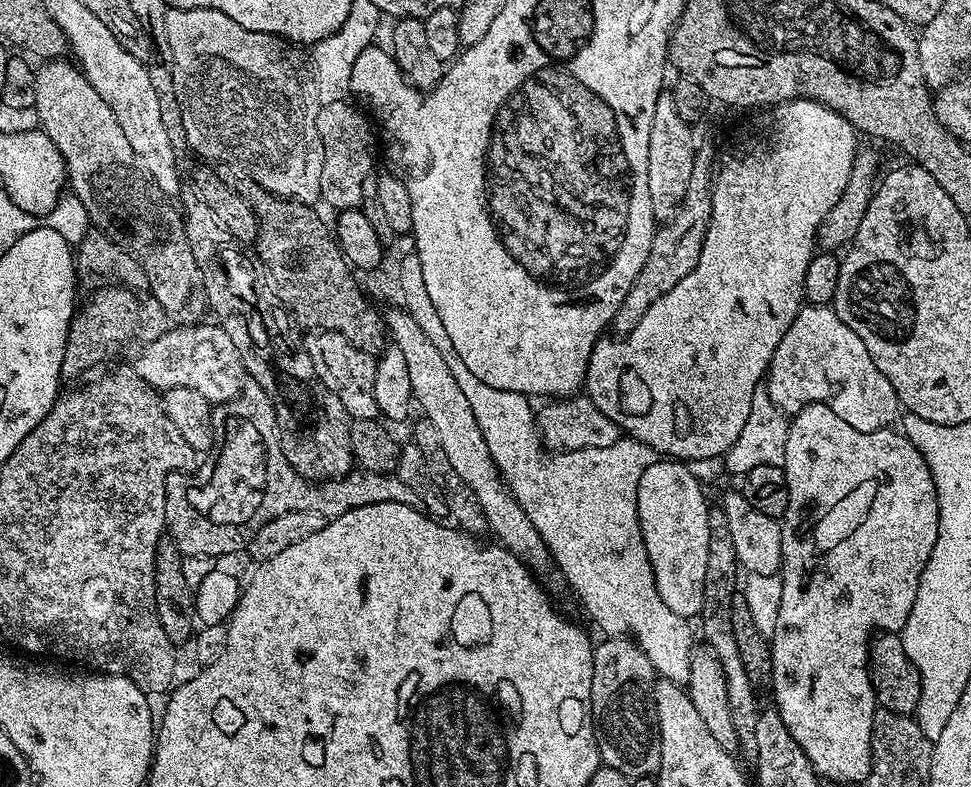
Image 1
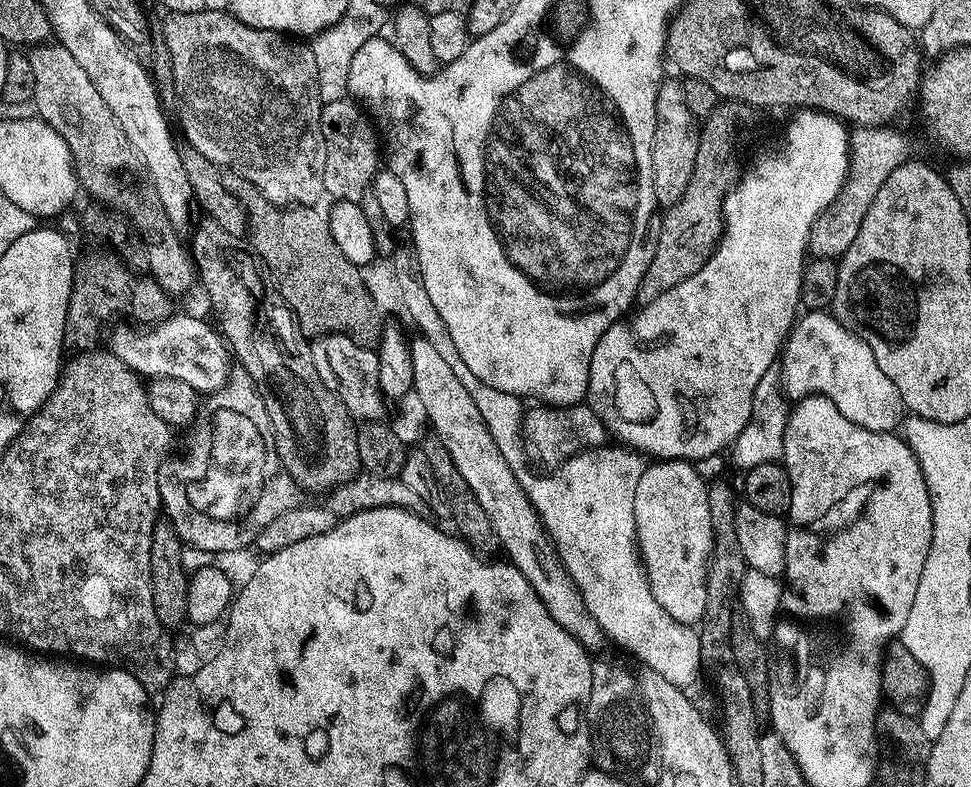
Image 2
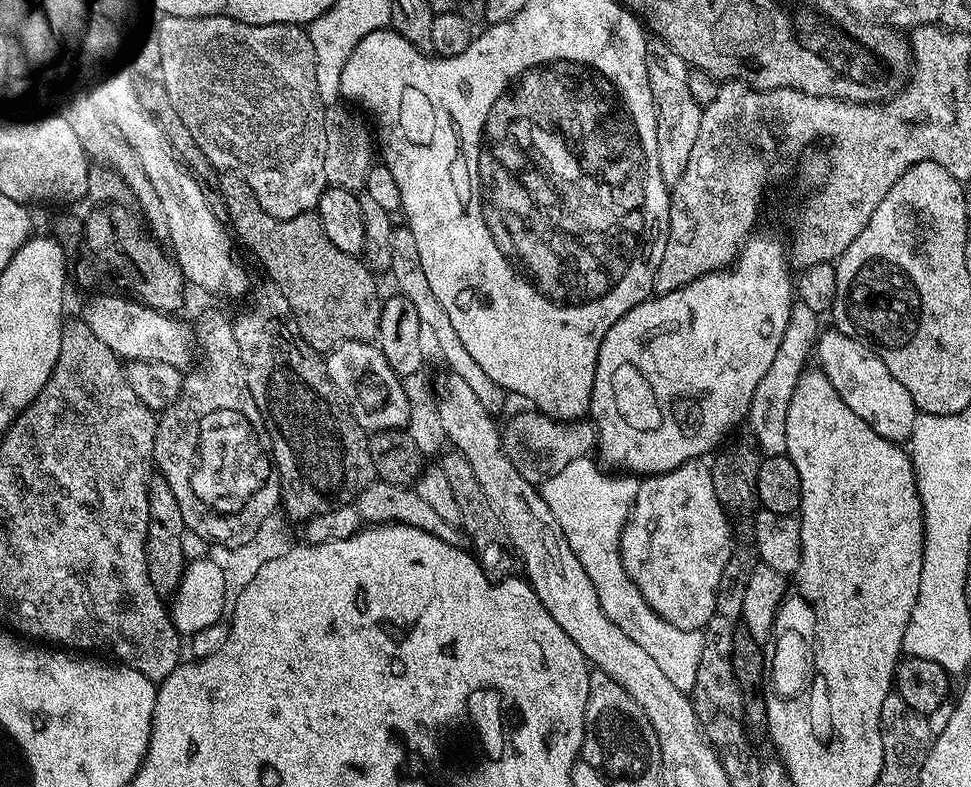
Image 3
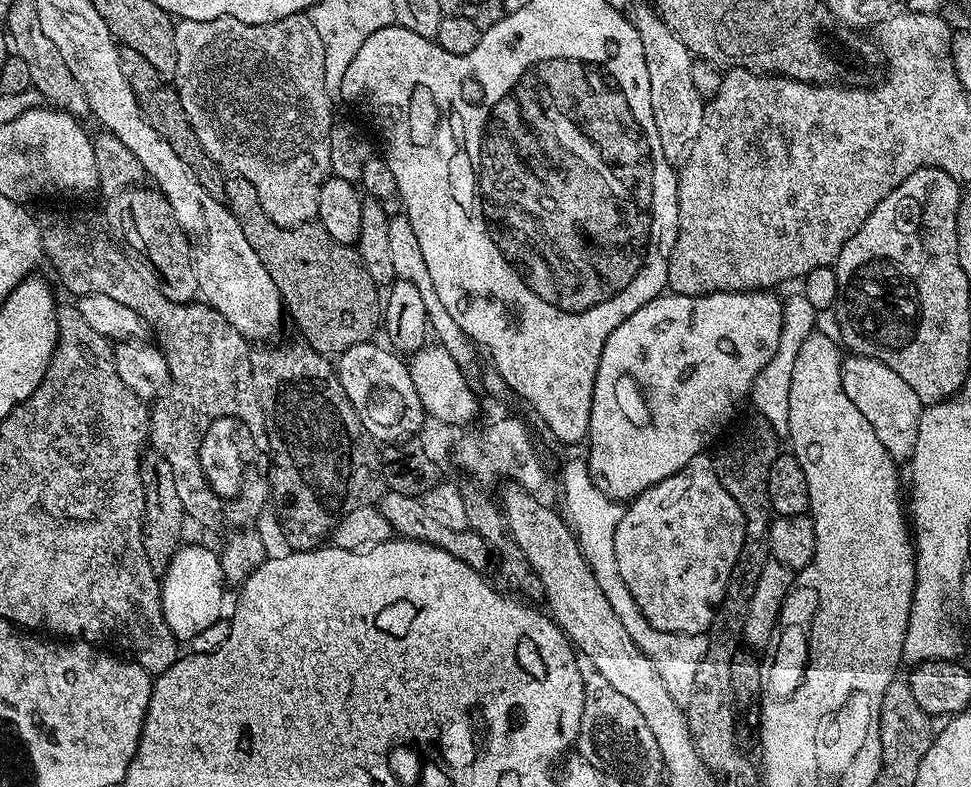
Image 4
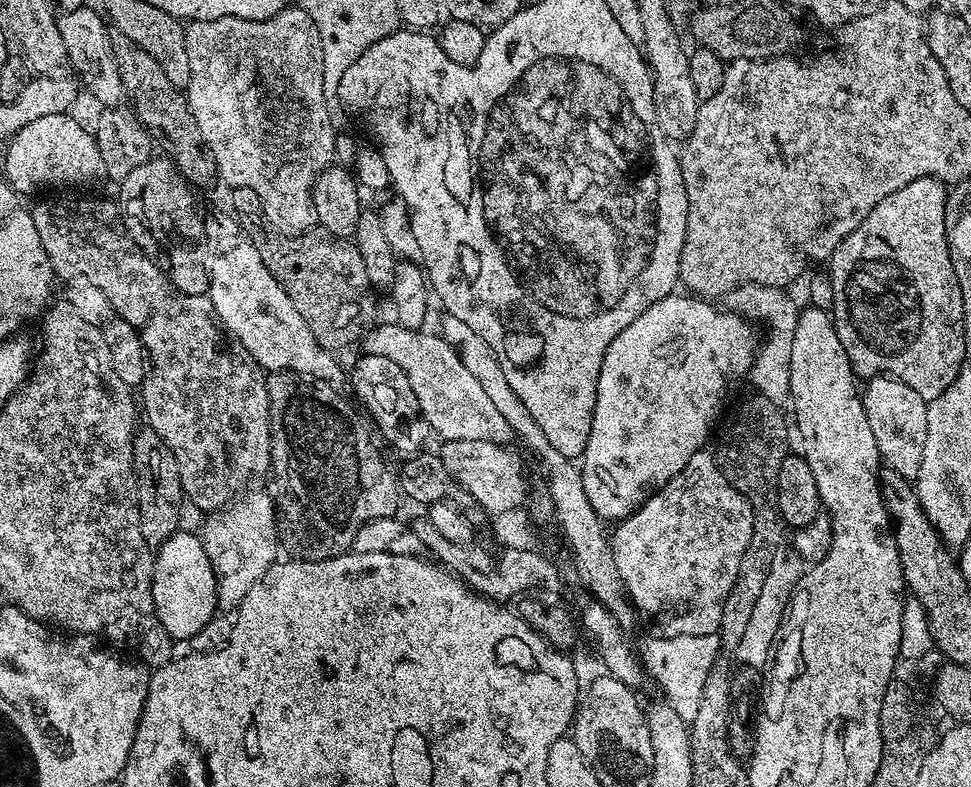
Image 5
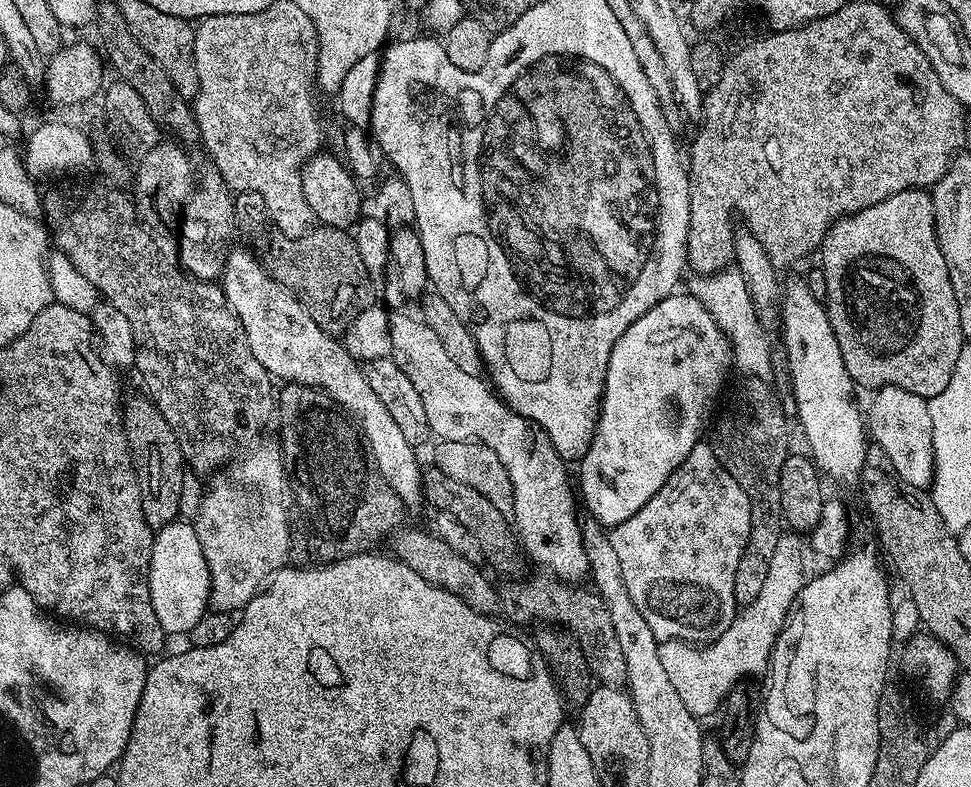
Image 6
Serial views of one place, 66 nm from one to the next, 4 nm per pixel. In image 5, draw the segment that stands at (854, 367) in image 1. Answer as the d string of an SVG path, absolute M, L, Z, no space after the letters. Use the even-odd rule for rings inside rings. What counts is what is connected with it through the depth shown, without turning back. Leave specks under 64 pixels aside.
M873 376L863 385L862 399L866 418L870 418L870 430L874 430L874 442L878 442L880 459L898 474L915 478L922 466L922 450L926 446L926 410L928 401L922 398L906 382L892 376Z

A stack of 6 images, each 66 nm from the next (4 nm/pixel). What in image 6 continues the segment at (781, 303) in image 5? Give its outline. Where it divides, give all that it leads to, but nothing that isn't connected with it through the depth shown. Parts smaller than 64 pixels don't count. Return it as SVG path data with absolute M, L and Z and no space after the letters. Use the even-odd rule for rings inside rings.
M725 270L711 274L700 274L695 277L690 288L690 295L718 322L720 329L726 334L729 344L732 345L732 358L737 369L749 376L761 378L771 377L772 372L772 344L768 341L765 325L756 312L754 302L746 290L746 282L739 270Z

